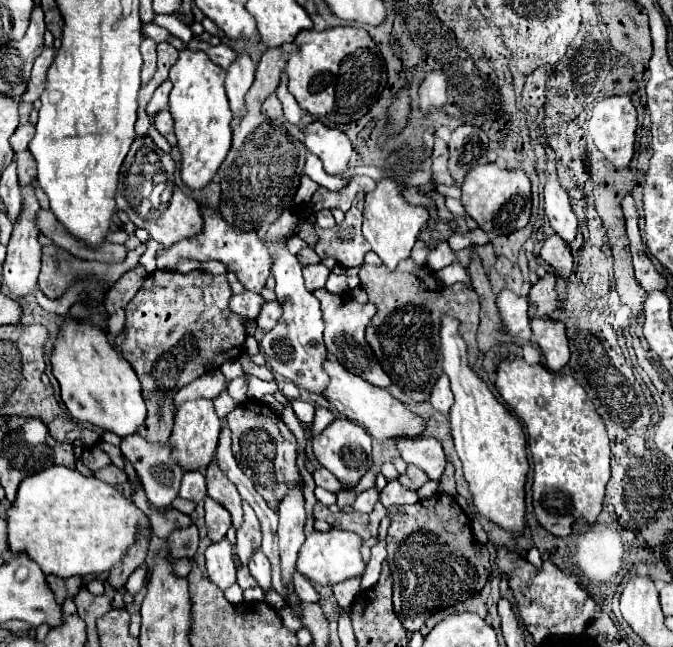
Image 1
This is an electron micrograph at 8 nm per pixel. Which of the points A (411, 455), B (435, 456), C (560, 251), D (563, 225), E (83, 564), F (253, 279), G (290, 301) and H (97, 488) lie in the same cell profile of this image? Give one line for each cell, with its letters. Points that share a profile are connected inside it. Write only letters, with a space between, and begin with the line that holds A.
A B
C
D
E H
F
G

